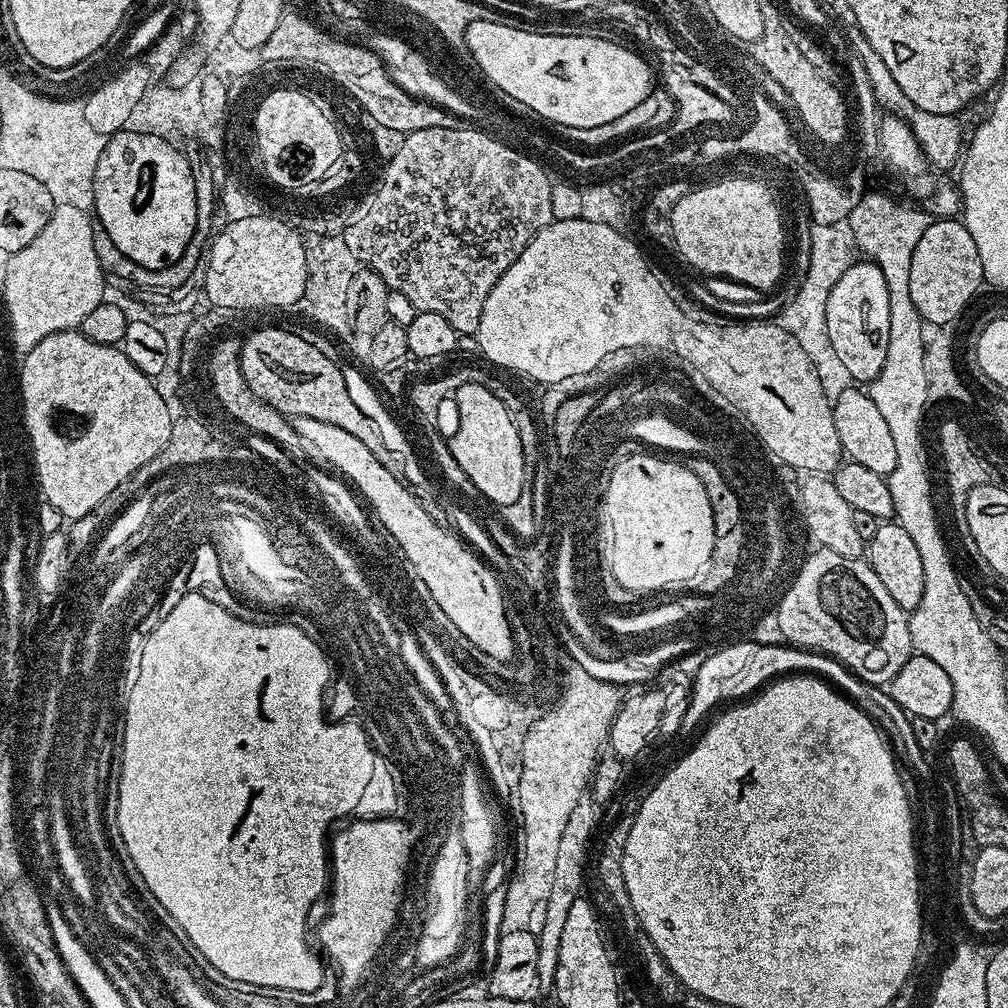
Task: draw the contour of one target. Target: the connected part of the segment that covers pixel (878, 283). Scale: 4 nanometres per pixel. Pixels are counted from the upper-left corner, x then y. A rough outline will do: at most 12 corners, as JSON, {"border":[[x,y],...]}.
{"border":[[857,259],[834,282],[826,330],[853,381],[890,347],[882,270]]}

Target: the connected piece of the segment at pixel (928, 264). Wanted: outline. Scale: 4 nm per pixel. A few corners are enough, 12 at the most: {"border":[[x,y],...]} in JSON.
{"border":[[936,218],[914,249],[923,317],[959,321],[985,283],[978,246]]}

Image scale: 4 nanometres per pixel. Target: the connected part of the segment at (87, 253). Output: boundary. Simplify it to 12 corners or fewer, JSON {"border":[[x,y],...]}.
{"border":[[59,205],[3,272],[28,340],[79,329],[105,299],[93,217]]}

